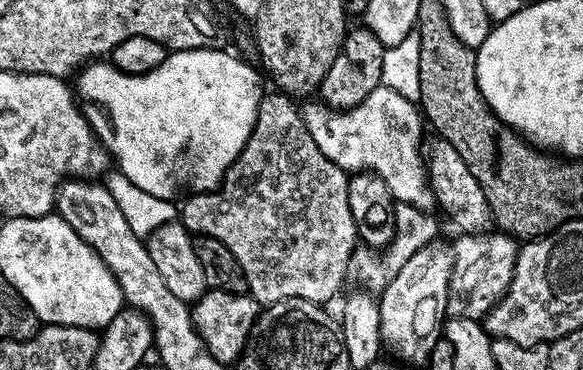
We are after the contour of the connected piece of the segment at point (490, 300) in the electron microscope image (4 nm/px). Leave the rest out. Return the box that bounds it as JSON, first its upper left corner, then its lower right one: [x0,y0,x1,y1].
[448,232,518,319]

